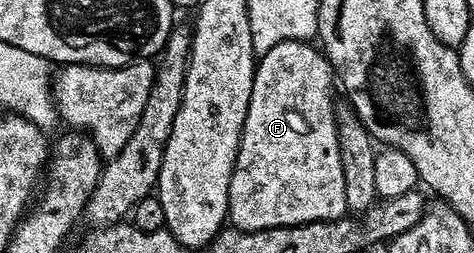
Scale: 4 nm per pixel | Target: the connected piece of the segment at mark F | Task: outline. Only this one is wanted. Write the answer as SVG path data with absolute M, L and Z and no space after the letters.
M288 40L260 53L253 70L251 102L245 105L241 145L231 174L227 220L232 227L240 232L262 232L268 228L339 220L346 215L333 84L335 88L334 70L316 43Z

